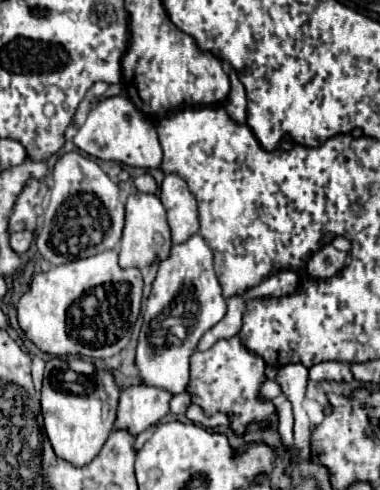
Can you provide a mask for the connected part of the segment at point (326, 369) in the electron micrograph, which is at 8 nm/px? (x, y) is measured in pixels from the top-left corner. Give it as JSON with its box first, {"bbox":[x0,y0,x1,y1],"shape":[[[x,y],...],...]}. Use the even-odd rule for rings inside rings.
{"bbox":[309,362,351,382],"shape":[[[321,362],[309,370],[309,380],[323,382],[323,380],[335,380],[335,382],[351,382],[351,366],[343,362]]]}

